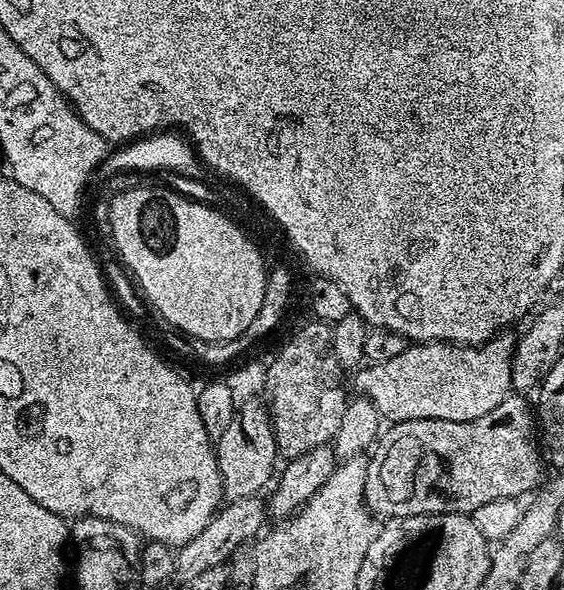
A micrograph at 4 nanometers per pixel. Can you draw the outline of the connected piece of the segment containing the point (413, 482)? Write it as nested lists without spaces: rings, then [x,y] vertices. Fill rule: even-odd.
[[[512,394],[507,396],[505,399],[502,400],[501,405],[497,406],[496,409],[491,410],[487,414],[481,415],[479,418],[471,419],[469,422],[449,422],[445,419],[411,419],[411,420],[401,420],[392,423],[387,429],[378,437],[376,446],[374,447],[373,453],[375,454],[368,459],[367,463],[367,474],[366,474],[366,494],[364,496],[364,500],[368,506],[368,511],[377,515],[378,517],[385,516],[387,518],[405,518],[404,520],[411,520],[414,518],[418,518],[424,515],[447,515],[449,513],[461,513],[463,515],[470,515],[471,513],[475,512],[478,507],[483,506],[486,502],[493,502],[498,500],[498,498],[509,498],[509,499],[520,499],[523,497],[522,495],[527,493],[532,493],[544,479],[545,474],[543,474],[543,460],[541,458],[541,452],[539,450],[539,442],[537,440],[537,430],[535,428],[535,415],[532,403],[530,404],[526,401],[528,400],[524,395],[521,394]]]

